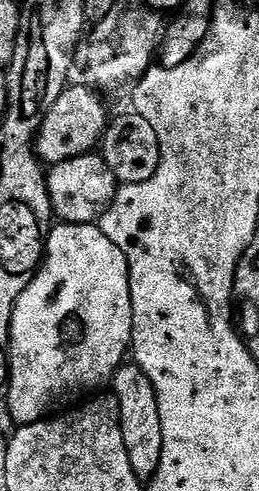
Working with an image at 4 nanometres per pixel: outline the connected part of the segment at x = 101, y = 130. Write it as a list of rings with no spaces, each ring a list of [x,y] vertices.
[[[88,85],[73,86],[66,86],[59,101],[55,101],[47,117],[43,117],[43,125],[37,131],[35,150],[42,164],[62,163],[80,155],[90,154],[100,144],[101,137],[105,134],[111,118],[110,112],[105,112],[106,100]]]

